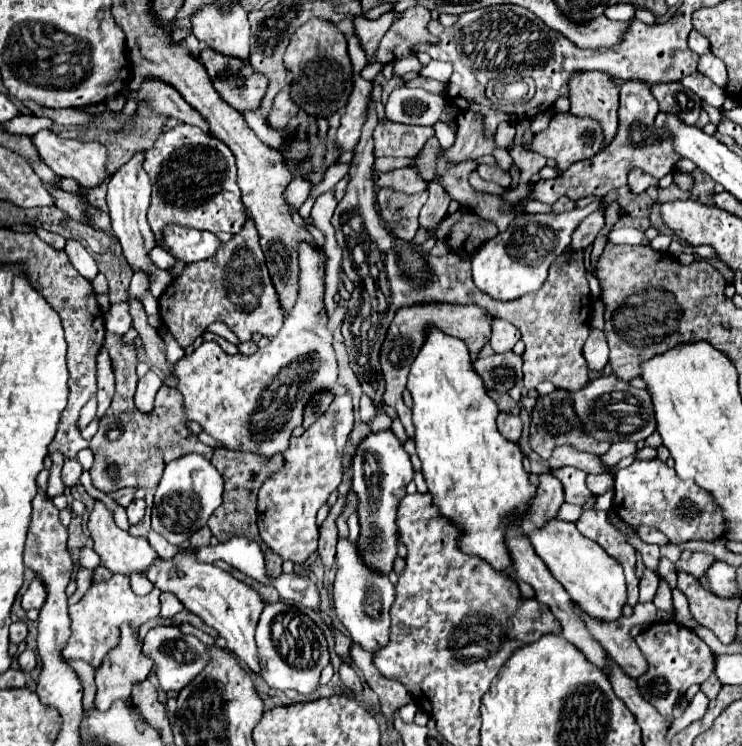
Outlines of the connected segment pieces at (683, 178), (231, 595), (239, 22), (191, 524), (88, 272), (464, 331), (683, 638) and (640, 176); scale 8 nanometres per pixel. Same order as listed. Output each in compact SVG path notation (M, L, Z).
M676 172L674 174L674 184L682 190L682 192L690 192L694 188L694 178L688 172Z
M180 550L170 560L156 558L142 572L142 576L146 576L158 590L176 594L186 610L198 614L208 626L218 630L218 634L228 642L228 648L240 660L244 660L254 674L260 674L260 658L258 658L258 648L254 642L254 630L256 630L260 612L264 608L264 602L254 588L246 586L244 582L240 584L232 574L216 568L214 564L198 562L192 550Z
M216 2L200 8L198 14L192 16L194 36L206 44L208 48L234 56L240 60L250 58L250 24L246 18L246 10L236 6L232 14L220 14L216 10Z
M186 454L172 460L154 494L152 530L160 532L170 544L180 546L196 530L206 526L212 512L222 504L222 476L202 454Z
M68 240L66 244L66 254L72 262L72 266L86 278L86 280L94 280L96 274L98 274L98 268L96 268L96 262L92 258L92 254L78 242L78 240Z
M418 304L418 306L408 306L408 308L400 308L394 322L388 328L388 336L384 340L382 346L382 354L380 354L380 364L382 364L382 374L386 380L386 392L384 392L384 402L392 408L396 408L398 418L402 420L408 438L414 438L414 426L412 426L412 412L410 408L406 408L406 404L402 402L402 392L406 388L406 378L408 378L408 370L410 364L414 360L414 346L416 346L416 354L420 352L424 340L426 340L426 332L428 326L442 330L448 336L460 338L466 342L472 362L476 362L480 350L484 348L484 344L490 340L490 326L492 326L492 314L486 310L480 310L480 306L476 304Z
M654 622L634 640L650 664L648 672L638 678L640 692L644 694L644 700L652 702L652 706L656 706L656 710L660 710L660 714L664 714L666 718L672 716L674 704L686 694L692 684L706 682L714 672L712 650L690 628L678 622Z
M636 168L628 172L628 186L630 186L632 194L642 194L650 184L658 184L658 180Z

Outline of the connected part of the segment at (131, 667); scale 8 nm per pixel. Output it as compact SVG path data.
M130 624L122 626L118 646L112 648L104 656L102 664L96 668L96 688L98 688L98 692L96 692L96 700L94 702L96 702L98 710L108 710L114 700L128 700L132 696L132 686L140 684L140 682L144 682L148 678L148 674L150 674L154 664L142 652L142 646L144 646L144 642L138 638L138 632Z

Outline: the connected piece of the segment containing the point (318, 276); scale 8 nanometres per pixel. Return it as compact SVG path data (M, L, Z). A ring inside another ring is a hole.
M300 244L300 296L294 310L286 316L284 326L266 348L258 348L252 356L228 356L216 342L204 342L194 354L184 356L176 364L176 388L184 396L188 418L198 422L204 432L220 440L228 450L248 450L262 456L282 452L288 446L292 430L302 424L302 410L310 396L318 390L334 390L338 364L332 348L332 334L326 326L328 316L324 312L324 262L326 256L322 250Z

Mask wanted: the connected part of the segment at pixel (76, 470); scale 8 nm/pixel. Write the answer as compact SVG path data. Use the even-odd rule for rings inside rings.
M64 458L64 466L62 466L62 480L64 480L64 484L66 486L76 486L80 482L80 474L82 474L80 462Z

